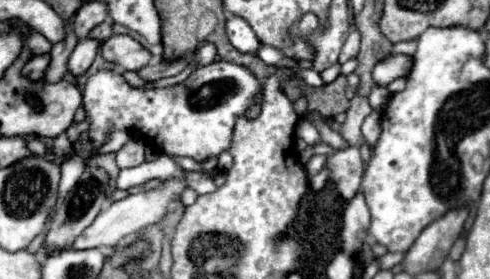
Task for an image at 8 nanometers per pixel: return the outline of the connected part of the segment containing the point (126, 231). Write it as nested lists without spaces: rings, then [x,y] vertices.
[[[165,180],[159,188],[155,190],[149,190],[149,192],[139,192],[139,194],[131,194],[119,202],[113,202],[109,206],[105,206],[99,216],[95,218],[95,222],[91,226],[87,226],[83,230],[83,234],[73,242],[73,250],[85,250],[85,248],[99,248],[99,246],[113,246],[117,244],[119,240],[123,240],[125,236],[131,236],[131,234],[137,234],[141,232],[145,226],[149,224],[157,224],[161,222],[161,218],[165,216],[167,212],[167,204],[173,200],[173,198],[179,198],[181,190],[187,186],[187,182],[183,180]]]

